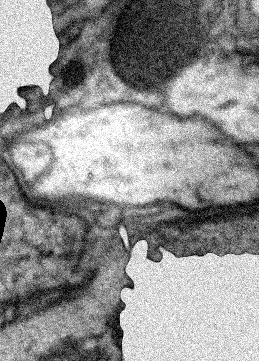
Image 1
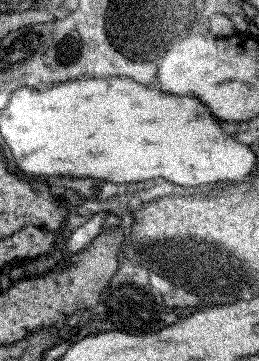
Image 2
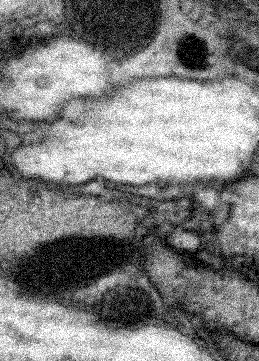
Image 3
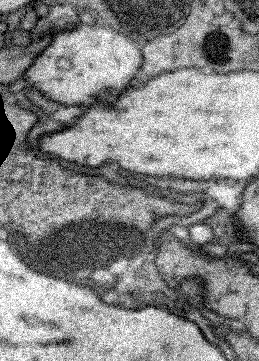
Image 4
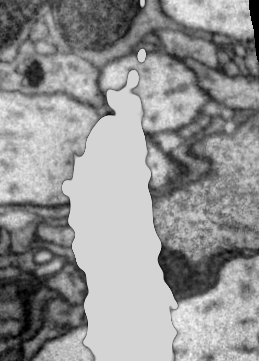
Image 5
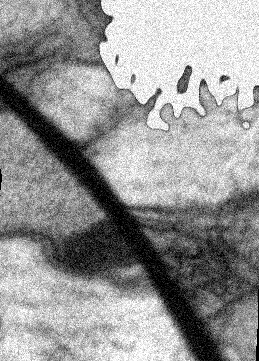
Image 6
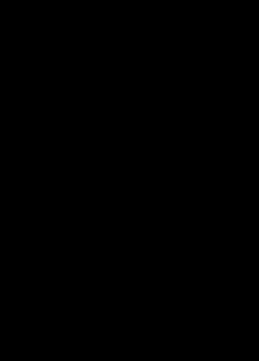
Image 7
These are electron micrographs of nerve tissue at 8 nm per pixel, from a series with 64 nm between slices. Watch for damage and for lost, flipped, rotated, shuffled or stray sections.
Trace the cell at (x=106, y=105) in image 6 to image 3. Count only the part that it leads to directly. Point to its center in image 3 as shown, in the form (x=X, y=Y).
(x=38, y=78)

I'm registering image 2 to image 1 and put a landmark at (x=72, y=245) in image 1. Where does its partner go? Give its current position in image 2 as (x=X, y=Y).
(x=66, y=219)

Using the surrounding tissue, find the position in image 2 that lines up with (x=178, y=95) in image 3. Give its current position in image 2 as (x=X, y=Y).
(x=80, y=95)

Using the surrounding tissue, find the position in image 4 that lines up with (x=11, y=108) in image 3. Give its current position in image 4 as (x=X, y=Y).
(x=30, y=87)

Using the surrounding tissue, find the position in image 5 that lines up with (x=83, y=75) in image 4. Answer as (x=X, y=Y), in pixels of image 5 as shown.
(x=165, y=100)

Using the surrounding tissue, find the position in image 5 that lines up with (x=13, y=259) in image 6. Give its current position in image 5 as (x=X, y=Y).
(x=240, y=275)

